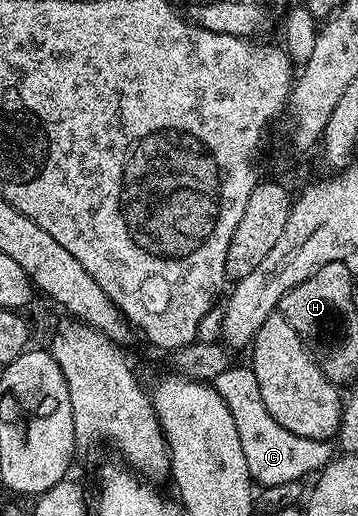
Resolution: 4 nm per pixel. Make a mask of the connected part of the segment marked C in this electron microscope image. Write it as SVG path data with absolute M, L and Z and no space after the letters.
M232 365L212 379L211 384L232 413L246 466L258 485L269 486L306 479L311 472L319 473L334 458L334 445L329 440L309 440L308 437L297 436L273 420L273 416L269 415L268 409L265 408L264 400L261 399L256 374L249 366Z

